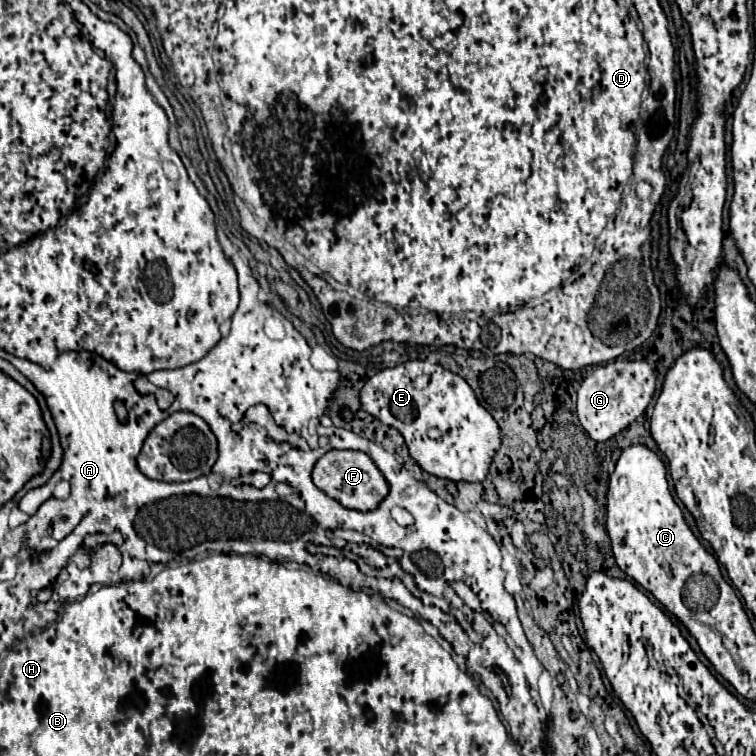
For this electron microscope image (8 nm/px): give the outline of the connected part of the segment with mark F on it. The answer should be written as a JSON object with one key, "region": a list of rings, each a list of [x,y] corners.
{"region":[[[330,450],[330,452],[326,452],[316,462],[312,480],[324,494],[328,494],[330,498],[334,498],[344,508],[350,508],[350,510],[360,510],[360,512],[376,510],[376,506],[388,496],[386,478],[380,474],[380,470],[372,462],[372,458],[360,450]]]}

